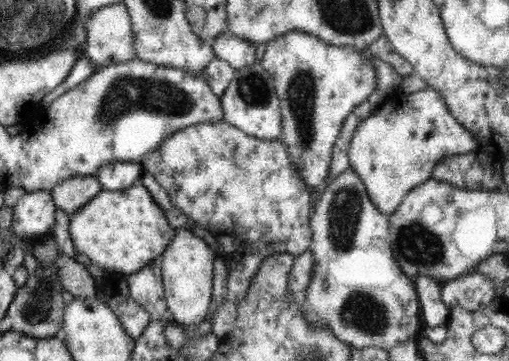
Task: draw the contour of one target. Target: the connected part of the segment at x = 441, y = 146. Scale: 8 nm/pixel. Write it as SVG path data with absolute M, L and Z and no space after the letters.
M428 88L410 94L408 112L398 102L392 102L392 108L384 103L384 106L361 120L350 141L349 166L362 179L372 204L382 214L391 215L402 202L404 195L410 189L428 180L431 177L432 169L445 156L478 151L479 146L478 137L470 130L462 127L462 124L454 118L442 94L437 90Z

